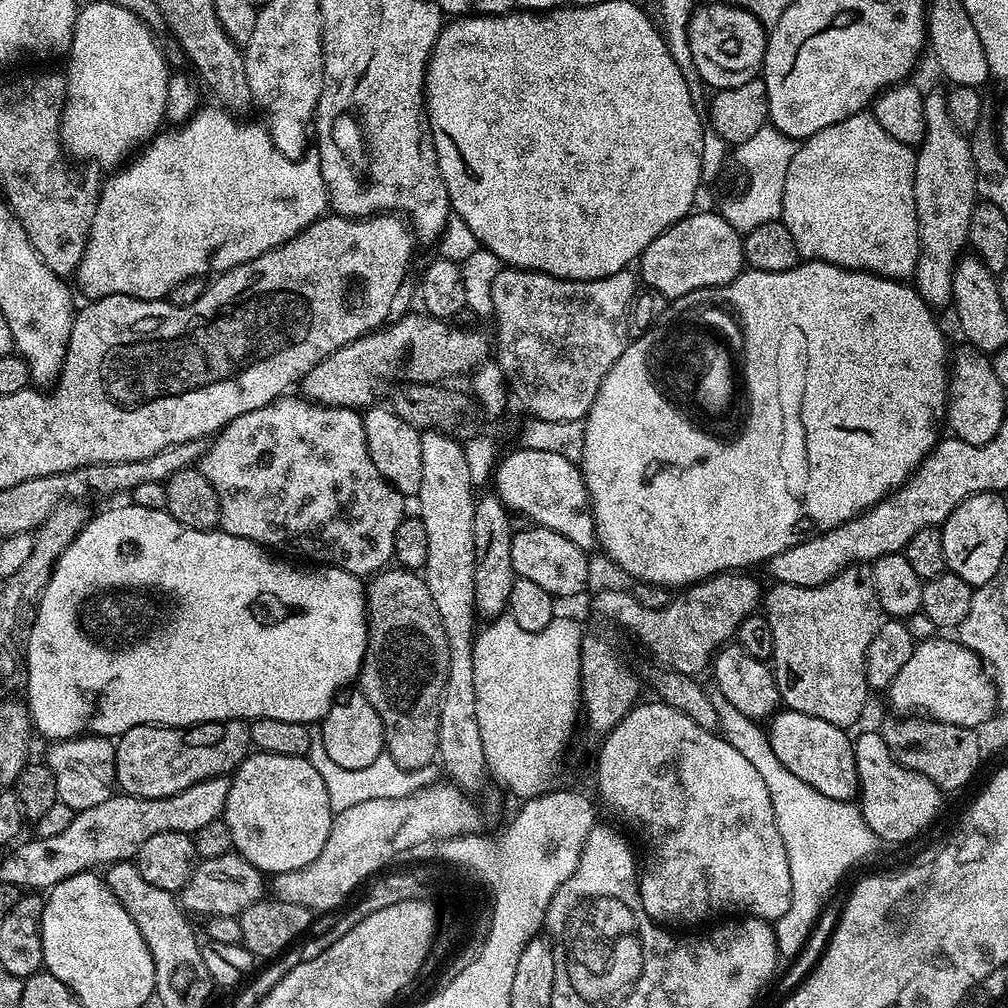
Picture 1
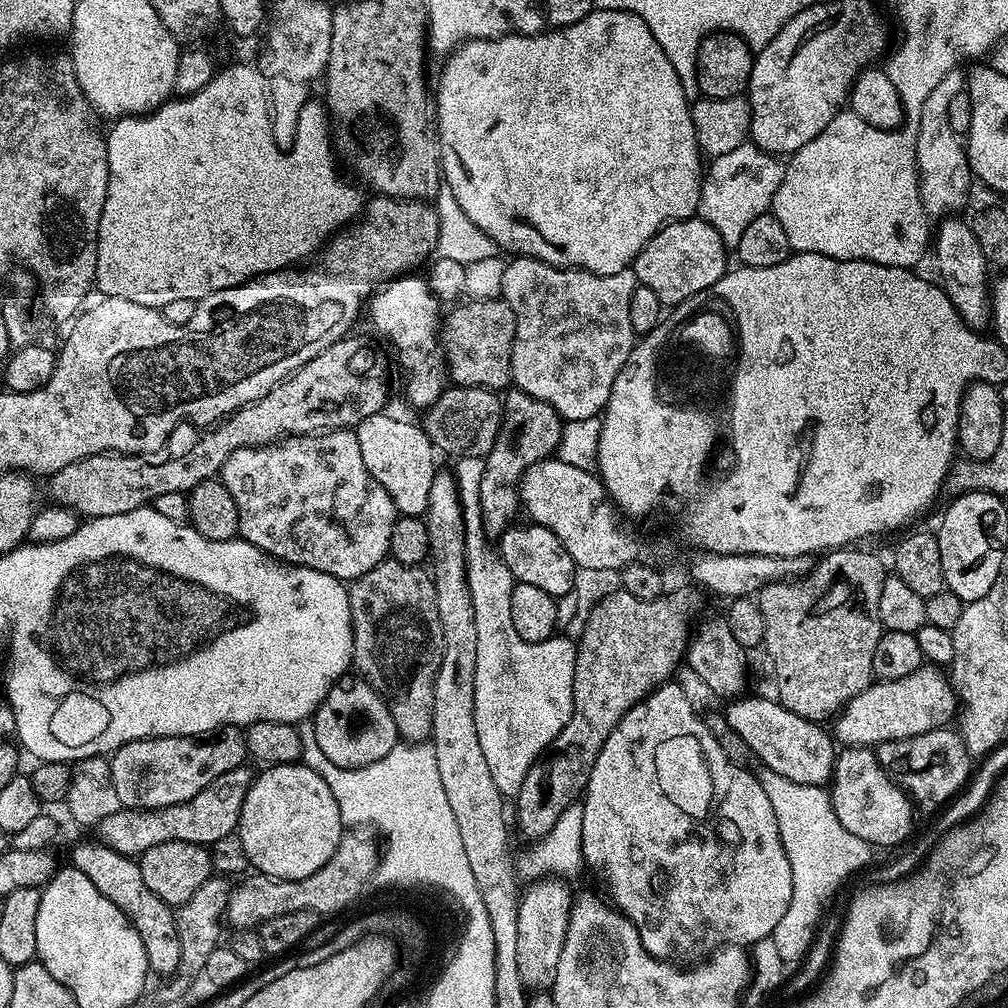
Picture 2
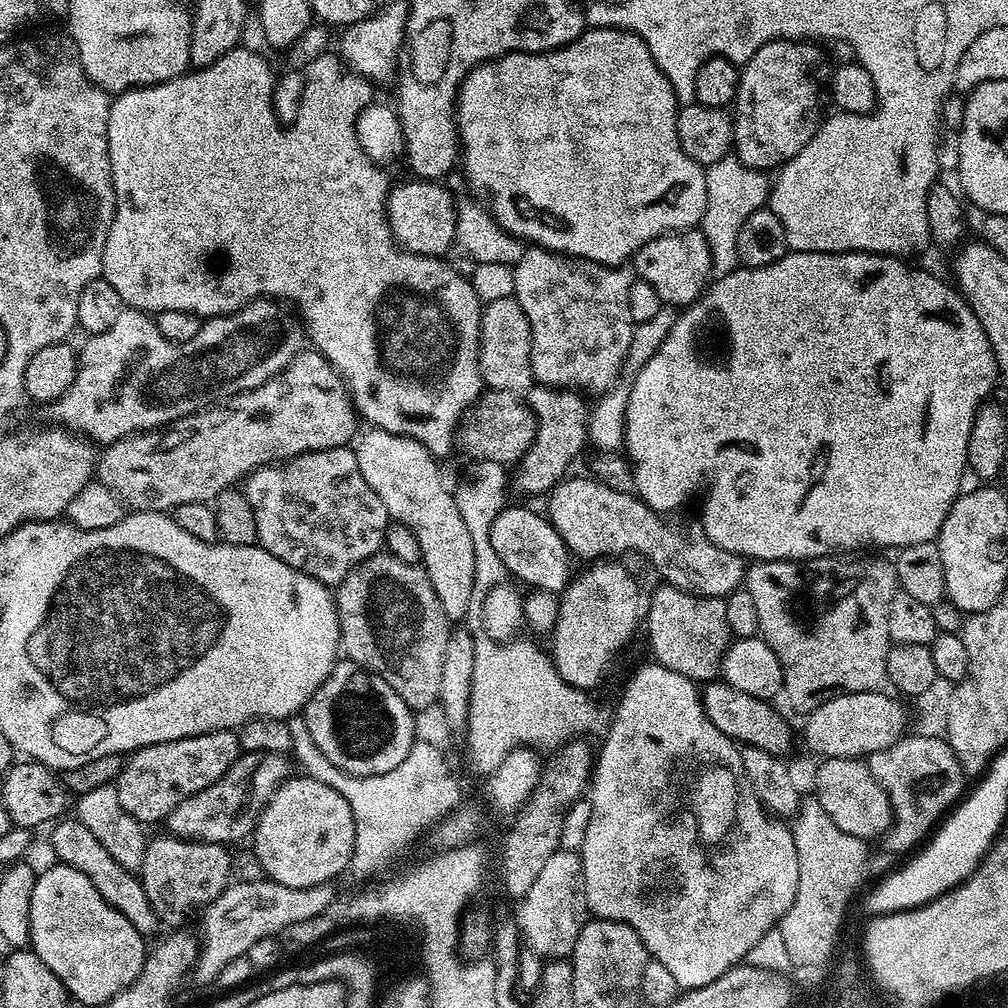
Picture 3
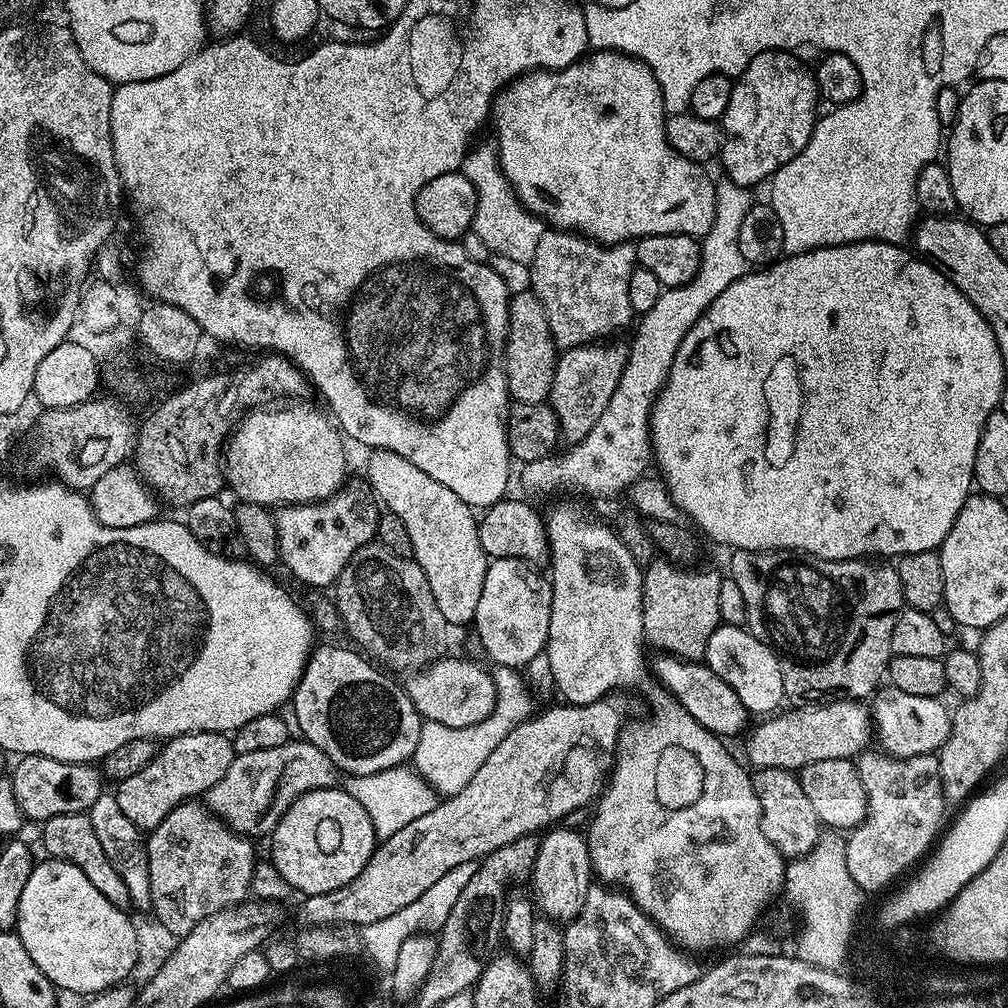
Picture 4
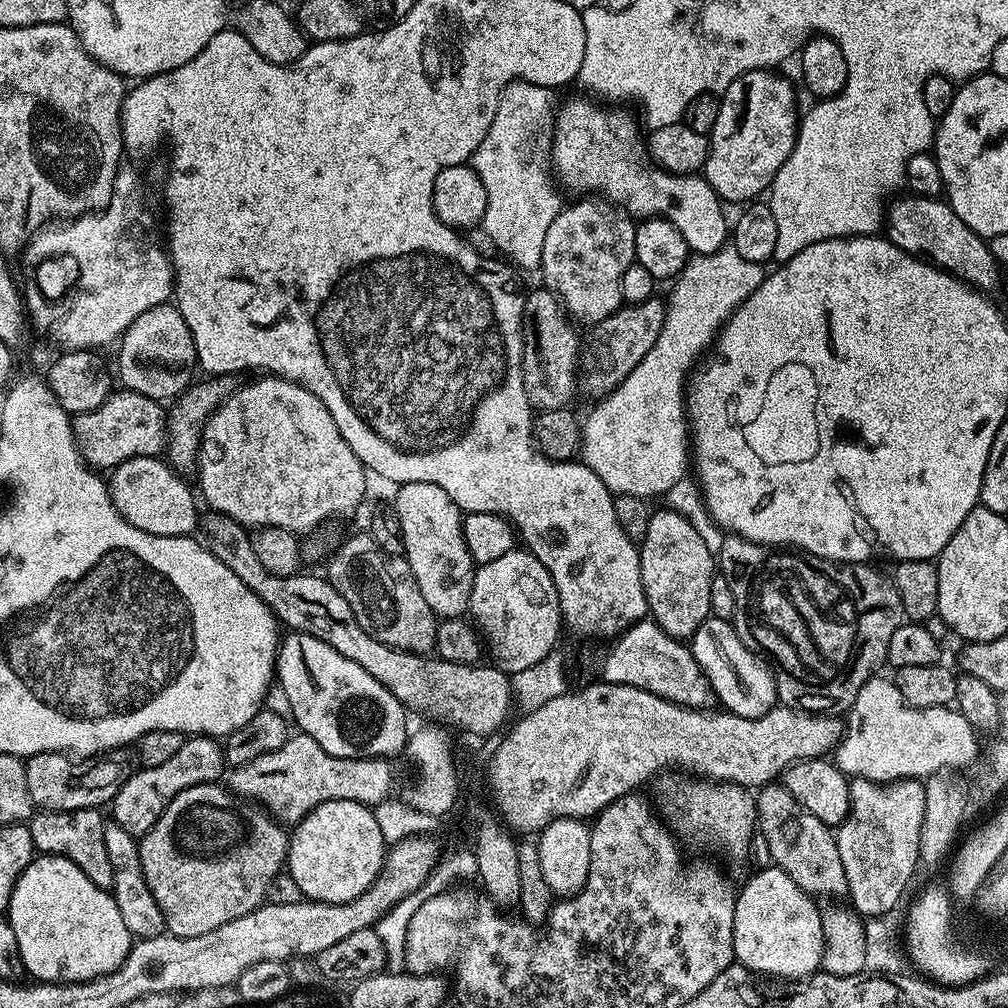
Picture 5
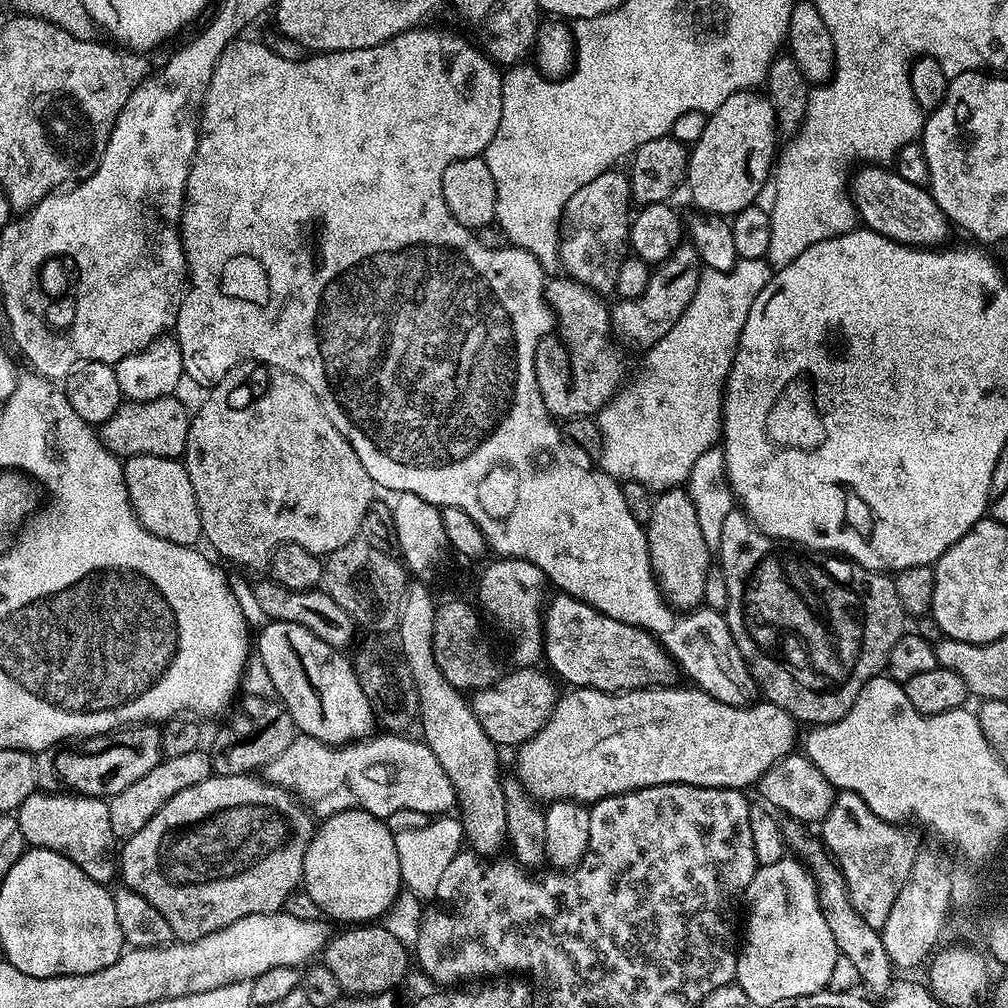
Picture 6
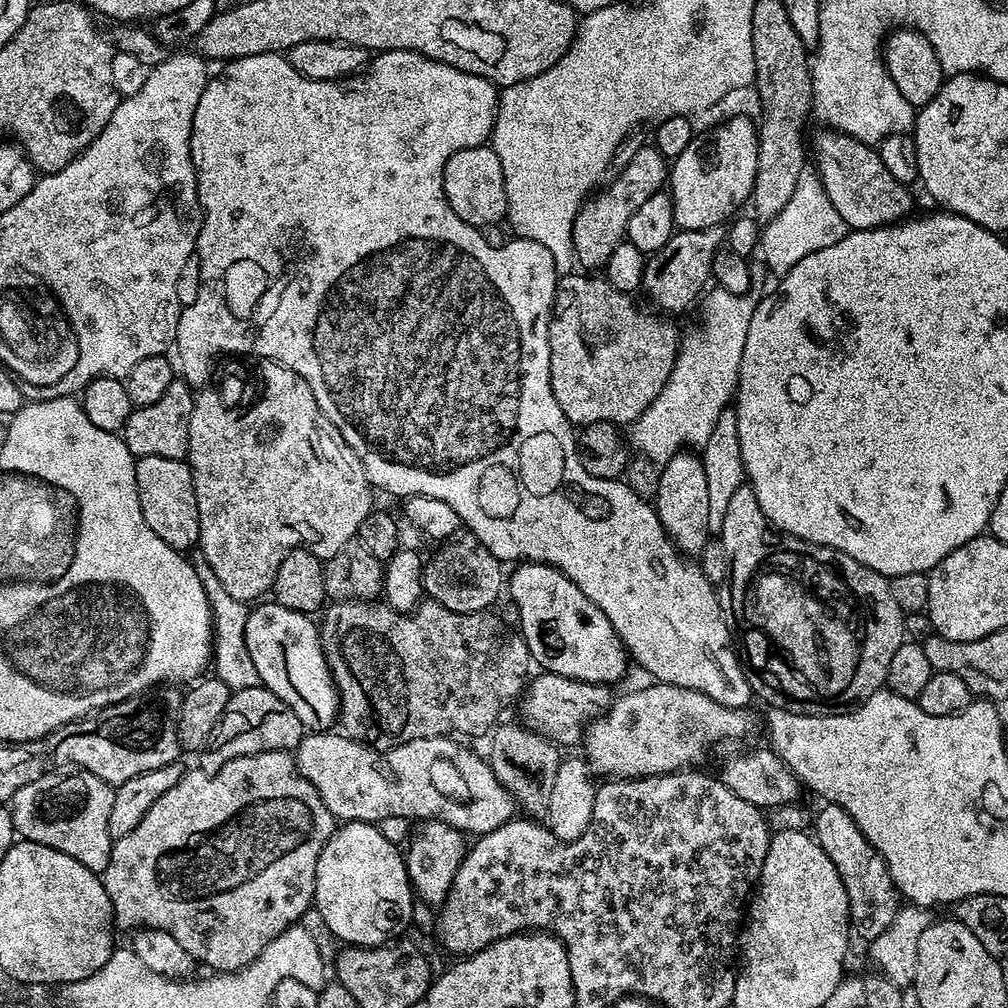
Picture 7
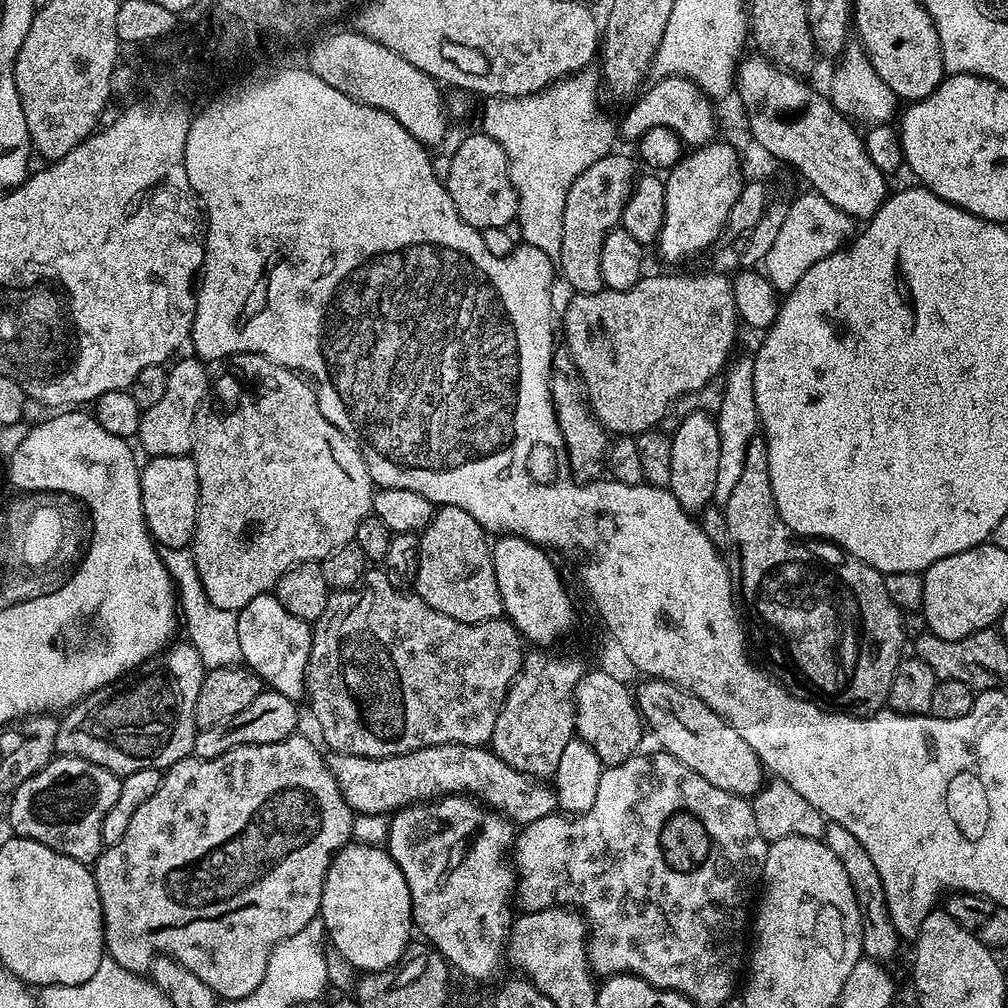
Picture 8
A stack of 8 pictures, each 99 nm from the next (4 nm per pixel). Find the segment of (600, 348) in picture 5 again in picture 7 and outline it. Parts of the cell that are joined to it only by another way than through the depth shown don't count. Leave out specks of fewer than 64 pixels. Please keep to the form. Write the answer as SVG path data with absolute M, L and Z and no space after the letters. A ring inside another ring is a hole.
M715 224L702 230L677 230L662 250L651 253L644 266L643 295L648 295L661 313L684 312L701 299L712 280L714 258L725 247L726 228Z

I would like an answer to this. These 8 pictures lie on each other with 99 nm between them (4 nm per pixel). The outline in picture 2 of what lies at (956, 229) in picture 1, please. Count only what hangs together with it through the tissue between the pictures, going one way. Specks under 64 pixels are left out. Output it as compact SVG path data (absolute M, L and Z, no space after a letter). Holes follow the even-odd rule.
M952 68L936 80L932 89L923 93L914 135L916 137L916 170L920 174L920 197L929 217L948 218L960 214L974 185L972 167L968 165L968 149L961 133L950 130L950 102L965 91L966 76Z

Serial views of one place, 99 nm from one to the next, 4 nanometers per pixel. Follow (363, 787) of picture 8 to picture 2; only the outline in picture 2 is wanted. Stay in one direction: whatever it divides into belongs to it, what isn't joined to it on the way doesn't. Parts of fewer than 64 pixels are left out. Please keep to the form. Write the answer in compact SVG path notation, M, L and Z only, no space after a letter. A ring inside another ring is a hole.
M248 766L229 770L214 778L206 790L198 790L194 798L186 802L178 802L174 806L161 808L125 808L121 806L114 814L110 814L98 825L99 839L113 848L118 854L126 854L139 858L150 846L162 846L162 842L194 842L205 846L216 843L237 831L240 822L242 802L252 785L254 772Z

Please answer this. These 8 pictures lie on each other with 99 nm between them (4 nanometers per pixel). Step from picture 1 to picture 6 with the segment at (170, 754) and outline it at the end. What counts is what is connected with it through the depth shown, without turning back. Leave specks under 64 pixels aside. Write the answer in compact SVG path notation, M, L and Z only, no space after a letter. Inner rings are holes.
M197 750L190 754L181 754L179 758L164 758L150 774L142 774L138 782L126 786L118 794L114 794L108 800L108 809L110 810L110 830L114 830L117 841L123 842L130 839L174 794L182 794L190 786L198 786L198 782L206 782L208 776L213 775L212 758L207 751Z

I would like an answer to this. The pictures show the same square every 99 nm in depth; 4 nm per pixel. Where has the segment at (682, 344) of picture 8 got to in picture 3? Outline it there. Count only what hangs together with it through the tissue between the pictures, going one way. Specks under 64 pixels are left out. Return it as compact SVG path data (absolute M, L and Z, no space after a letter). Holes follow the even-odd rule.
M515 295L487 301L480 318L480 377L485 385L494 391L527 393L534 384L531 353L530 322Z

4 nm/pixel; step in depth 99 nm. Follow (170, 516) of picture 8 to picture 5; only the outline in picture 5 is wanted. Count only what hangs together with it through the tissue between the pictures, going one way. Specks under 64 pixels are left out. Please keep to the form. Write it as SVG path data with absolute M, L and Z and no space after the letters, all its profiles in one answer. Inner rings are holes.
M139 456L111 469L106 483L112 505L126 522L130 522L130 526L155 536L192 536L198 528L198 496L193 485L191 488L184 480L187 479L167 459Z

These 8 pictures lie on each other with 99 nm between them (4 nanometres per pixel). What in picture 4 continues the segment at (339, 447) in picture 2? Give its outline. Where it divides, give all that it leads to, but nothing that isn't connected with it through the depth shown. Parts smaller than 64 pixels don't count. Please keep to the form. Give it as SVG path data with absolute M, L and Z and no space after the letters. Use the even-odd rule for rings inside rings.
M345 483L330 498L319 500L317 504L289 504L275 509L276 530L278 532L279 563L296 580L309 584L312 588L331 589L342 570L350 562L352 555L360 548L373 543L376 539L376 517L378 504L373 493L363 483Z

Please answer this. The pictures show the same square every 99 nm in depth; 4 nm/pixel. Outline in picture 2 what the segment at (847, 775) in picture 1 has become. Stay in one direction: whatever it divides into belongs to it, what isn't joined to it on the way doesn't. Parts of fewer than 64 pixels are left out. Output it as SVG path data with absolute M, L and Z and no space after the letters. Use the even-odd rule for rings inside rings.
M747 696L733 699L729 703L732 705L726 708L726 715L730 726L746 742L751 755L755 758L757 756L763 767L774 770L774 774L790 778L790 782L827 785L832 779L832 770L836 766L838 755L833 737L829 733L828 737L817 721L802 718L794 714L794 710L786 710L786 706L782 706L779 699Z

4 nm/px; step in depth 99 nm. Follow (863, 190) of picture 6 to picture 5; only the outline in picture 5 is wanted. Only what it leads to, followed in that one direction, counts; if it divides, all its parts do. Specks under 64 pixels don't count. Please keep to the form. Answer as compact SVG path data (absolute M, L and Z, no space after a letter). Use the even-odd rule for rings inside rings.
M904 194L901 200L893 199L886 208L886 236L910 256L919 256L929 264L943 268L951 276L965 280L973 288L988 294L999 282L998 265L989 241L980 236L958 214L954 214L947 199L935 196Z

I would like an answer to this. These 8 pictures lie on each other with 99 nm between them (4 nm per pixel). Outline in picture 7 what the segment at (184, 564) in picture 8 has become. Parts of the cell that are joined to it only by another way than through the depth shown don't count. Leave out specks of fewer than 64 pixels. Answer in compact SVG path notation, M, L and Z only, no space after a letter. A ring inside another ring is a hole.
M195 555L191 561L211 606L213 624L212 668L215 677L225 682L226 686L232 691L259 687L261 683L258 678L258 670L255 669L254 662L251 661L250 650L246 647L245 626L250 611L247 603L230 597L230 594L223 589L222 582L216 577L214 570L211 569L210 564L206 562L203 556Z

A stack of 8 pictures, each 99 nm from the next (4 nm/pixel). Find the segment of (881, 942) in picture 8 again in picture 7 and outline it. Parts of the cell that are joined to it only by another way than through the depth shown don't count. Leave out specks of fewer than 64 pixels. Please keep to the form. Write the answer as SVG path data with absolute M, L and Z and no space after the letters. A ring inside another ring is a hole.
M825 803L823 807L814 816L814 839L822 846L822 850L826 850L826 858L834 862L846 886L851 931L855 935L857 932L864 942L871 942L886 930L886 926L890 926L890 922L894 922L898 907L896 887L890 878L886 862L876 853L874 846L866 842L862 830L858 830L850 814L837 804Z

